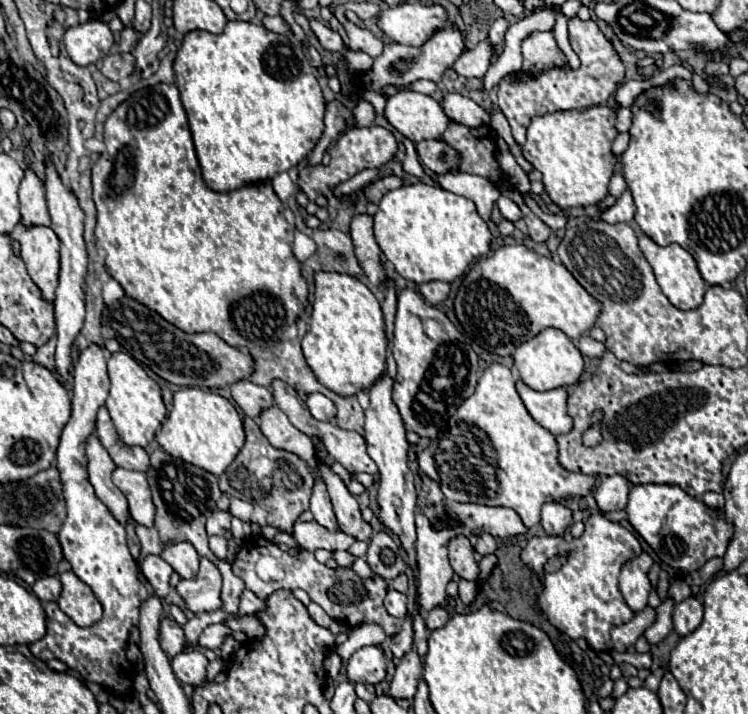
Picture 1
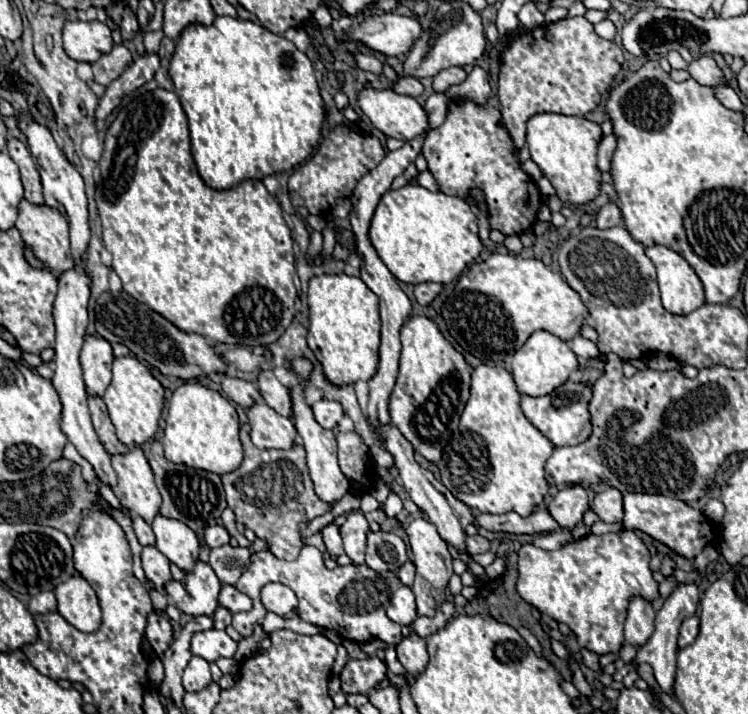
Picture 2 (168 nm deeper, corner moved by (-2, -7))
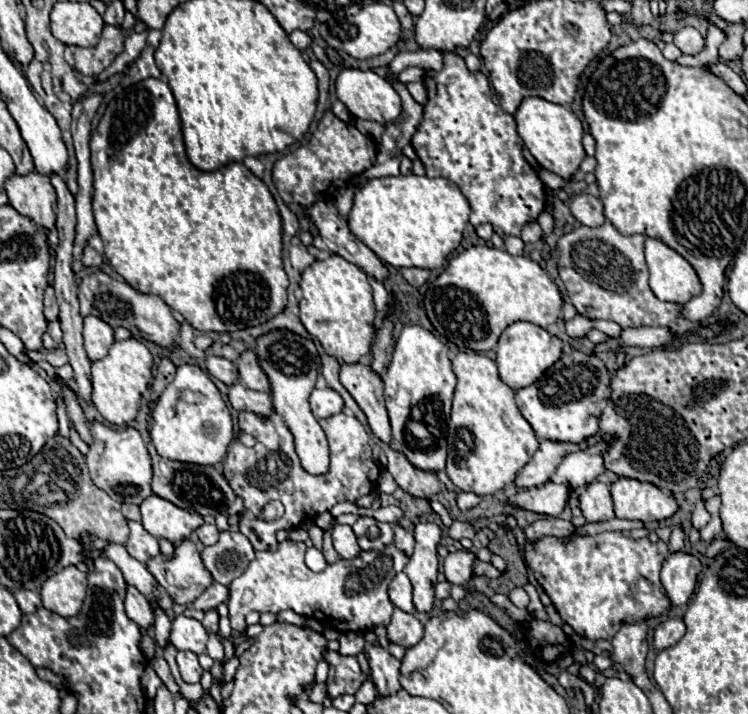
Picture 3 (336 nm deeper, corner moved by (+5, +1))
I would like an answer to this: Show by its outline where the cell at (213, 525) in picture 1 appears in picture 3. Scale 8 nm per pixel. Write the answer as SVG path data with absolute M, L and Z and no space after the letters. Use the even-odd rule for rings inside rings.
M204 524L204 526L200 526L200 528L196 530L196 534L198 534L198 538L200 538L200 542L202 542L204 546L216 544L216 540L218 540L218 536L220 536L220 532L218 532L218 528L216 528L214 524Z

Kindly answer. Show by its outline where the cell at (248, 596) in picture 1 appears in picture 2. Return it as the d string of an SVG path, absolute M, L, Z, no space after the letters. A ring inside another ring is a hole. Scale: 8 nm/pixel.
M223 584L221 594L219 594L219 604L229 608L233 614L251 610L251 598L247 594L239 592L237 588L233 588L231 584Z

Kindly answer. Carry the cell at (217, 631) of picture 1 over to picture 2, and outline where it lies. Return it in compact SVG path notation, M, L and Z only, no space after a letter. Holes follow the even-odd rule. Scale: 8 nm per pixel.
M205 630L197 632L191 638L191 652L195 656L205 658L207 662L215 662L217 658L233 658L237 650L237 642L227 636L223 630Z

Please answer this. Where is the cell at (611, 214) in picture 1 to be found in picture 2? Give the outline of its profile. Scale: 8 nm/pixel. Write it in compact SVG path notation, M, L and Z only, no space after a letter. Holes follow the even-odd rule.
M609 202L605 204L599 212L597 212L597 226L599 228L613 228L613 226L619 226L623 222L623 216L619 212L619 206L615 202Z

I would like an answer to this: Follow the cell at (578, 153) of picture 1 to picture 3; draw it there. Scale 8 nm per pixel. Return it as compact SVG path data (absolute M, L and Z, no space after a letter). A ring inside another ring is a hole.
M528 96L520 102L516 114L516 130L518 136L522 138L524 146L530 150L530 154L538 160L538 164L562 178L570 178L580 162L584 160L586 152L582 148L582 124L580 120L572 114L570 108L560 106L560 104L552 104L544 98L536 98L536 96Z

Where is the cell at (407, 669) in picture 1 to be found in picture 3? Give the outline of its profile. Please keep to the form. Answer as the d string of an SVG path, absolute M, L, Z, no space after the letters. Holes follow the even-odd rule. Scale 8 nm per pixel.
M394 608L390 624L386 628L388 628L388 640L404 648L418 644L424 634L424 626L418 622L418 618L400 608Z

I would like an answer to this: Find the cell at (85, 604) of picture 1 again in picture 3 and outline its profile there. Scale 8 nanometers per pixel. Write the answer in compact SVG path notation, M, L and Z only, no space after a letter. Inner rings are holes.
M68 566L64 568L62 572L50 576L44 584L42 584L42 590L40 590L40 598L42 598L42 604L44 608L68 618L68 616L76 616L82 608L82 602L84 602L84 596L86 596L86 572L80 572L76 566Z

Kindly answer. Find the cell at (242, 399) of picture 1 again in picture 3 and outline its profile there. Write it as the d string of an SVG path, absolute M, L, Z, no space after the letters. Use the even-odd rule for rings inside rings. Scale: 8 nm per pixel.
M206 356L206 358L204 358L204 364L206 364L206 370L208 370L214 378L218 378L220 382L224 382L226 386L230 386L230 384L234 384L234 382L238 380L238 370L236 370L236 366L234 366L230 360L226 360L226 358Z

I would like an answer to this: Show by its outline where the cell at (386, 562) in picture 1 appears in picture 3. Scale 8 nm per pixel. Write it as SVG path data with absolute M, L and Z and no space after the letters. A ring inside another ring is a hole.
M360 516L352 526L362 550L382 550L394 540L392 524L378 522L370 516Z

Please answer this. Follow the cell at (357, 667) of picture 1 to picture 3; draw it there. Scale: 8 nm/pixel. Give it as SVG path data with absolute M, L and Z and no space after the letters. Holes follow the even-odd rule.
M324 650L324 660L328 662L328 680L326 680L326 694L330 698L342 694L356 694L360 684L366 680L364 672L358 666L356 656L342 656L334 650Z

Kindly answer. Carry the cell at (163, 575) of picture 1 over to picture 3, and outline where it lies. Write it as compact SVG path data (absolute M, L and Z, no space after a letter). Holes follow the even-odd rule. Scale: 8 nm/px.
M130 520L128 526L130 526L130 538L128 538L128 542L124 546L126 546L130 556L134 556L140 562L146 562L148 558L152 558L152 556L156 556L160 552L158 538L154 538L140 522Z

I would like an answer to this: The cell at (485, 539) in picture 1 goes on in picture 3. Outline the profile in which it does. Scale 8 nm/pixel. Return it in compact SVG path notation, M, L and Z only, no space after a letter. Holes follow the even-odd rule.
M454 520L452 524L450 524L450 528L448 528L448 534L450 534L450 538L454 538L454 540L462 540L462 538L474 538L474 528L472 528L472 524L470 522L460 522L460 520Z

